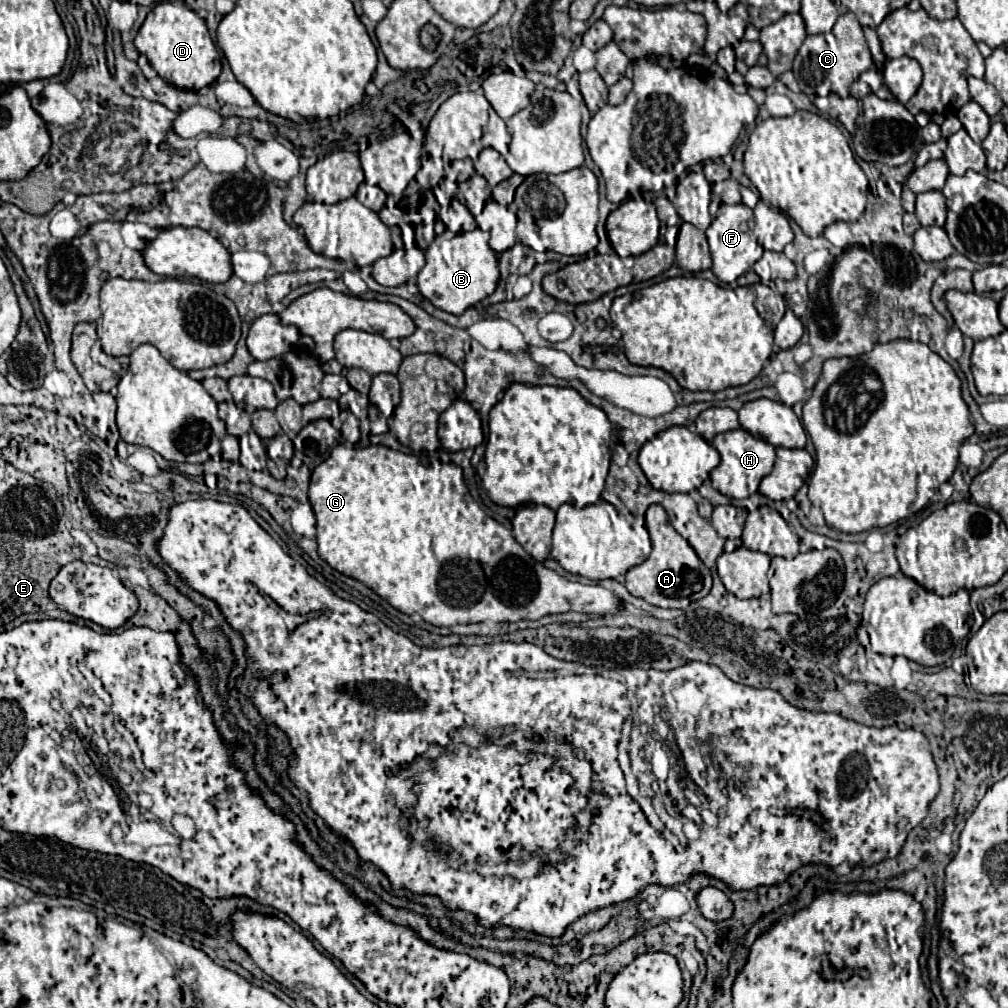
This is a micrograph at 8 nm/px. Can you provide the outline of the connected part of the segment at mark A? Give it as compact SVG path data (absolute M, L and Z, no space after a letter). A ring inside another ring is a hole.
M652 504L646 510L646 528L652 542L652 552L648 560L644 560L640 566L634 566L626 572L626 590L632 596L644 598L646 602L660 606L660 608L686 608L692 602L704 598L712 588L712 576L710 570L702 564L702 560L696 556L696 552L678 536L678 532L672 528L666 510L660 504Z

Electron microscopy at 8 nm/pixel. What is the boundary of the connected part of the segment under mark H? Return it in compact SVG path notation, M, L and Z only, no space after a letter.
M736 428L736 430L728 430L718 434L712 440L712 446L718 450L720 454L720 464L710 472L710 480L712 480L712 488L722 492L724 496L730 498L748 498L758 490L758 484L764 476L768 476L772 472L774 466L774 446L768 444L762 438L754 438L750 432Z

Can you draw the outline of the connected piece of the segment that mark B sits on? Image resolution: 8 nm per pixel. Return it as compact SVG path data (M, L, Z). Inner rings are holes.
M480 228L456 234L446 230L440 236L436 236L424 252L425 266L418 274L420 294L426 300L430 300L436 308L456 316L464 314L466 308L490 296L498 286L500 270L498 256L488 246L488 238L490 236L486 236L486 232L482 232Z

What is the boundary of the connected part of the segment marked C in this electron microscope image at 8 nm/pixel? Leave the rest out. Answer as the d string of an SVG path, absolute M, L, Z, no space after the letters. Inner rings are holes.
M846 12L836 20L832 32L818 34L818 36L808 36L802 42L802 46L796 54L792 72L796 76L796 82L798 82L800 90L808 96L816 96L817 94L820 97L827 97L831 92L835 92L841 98L845 98L848 97L848 88L856 80L854 74L858 76L858 74L862 74L864 70L868 70L872 66L874 66L874 62L872 62L862 26L858 24L858 20L852 12ZM832 82L836 82L836 86Z

